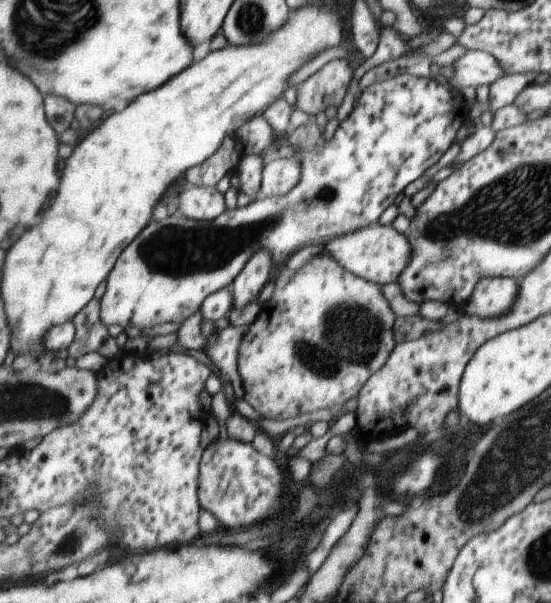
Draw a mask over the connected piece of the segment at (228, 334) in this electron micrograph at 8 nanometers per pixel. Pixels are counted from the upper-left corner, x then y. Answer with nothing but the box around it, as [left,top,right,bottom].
[205,326,250,399]

